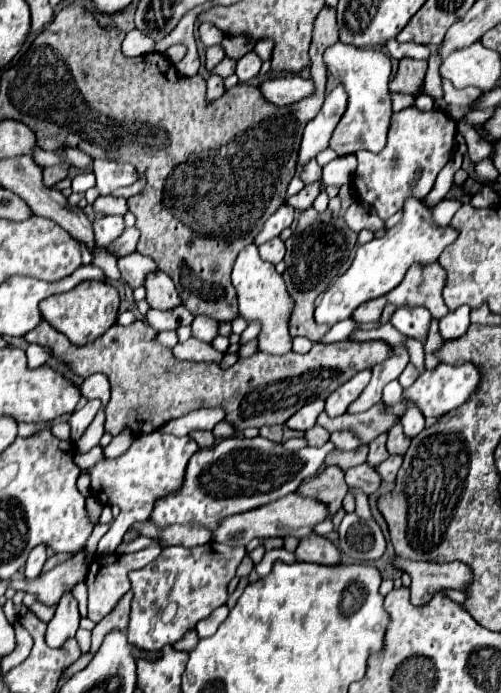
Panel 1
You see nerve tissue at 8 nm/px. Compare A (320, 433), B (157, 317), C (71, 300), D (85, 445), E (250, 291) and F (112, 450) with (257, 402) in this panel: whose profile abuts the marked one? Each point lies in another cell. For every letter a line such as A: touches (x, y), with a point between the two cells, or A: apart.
A: apart
B: touches (151, 325)
C: touches (69, 339)
D: touches (105, 418)
E: touches (274, 354)
F: touches (129, 429)

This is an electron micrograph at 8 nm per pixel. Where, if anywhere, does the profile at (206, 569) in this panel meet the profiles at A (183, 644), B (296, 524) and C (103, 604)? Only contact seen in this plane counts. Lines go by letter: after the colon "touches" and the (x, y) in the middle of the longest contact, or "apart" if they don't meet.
A: touches (183, 635)
B: touches (227, 544)
C: touches (139, 568)

